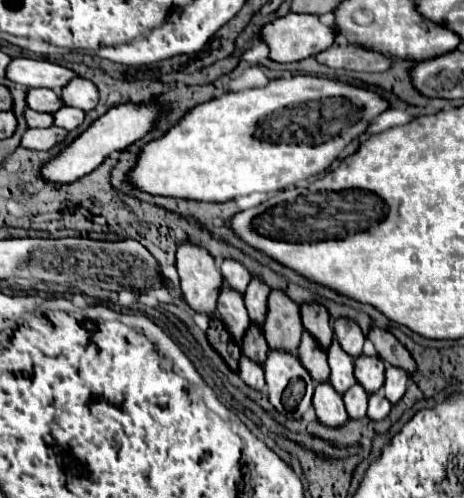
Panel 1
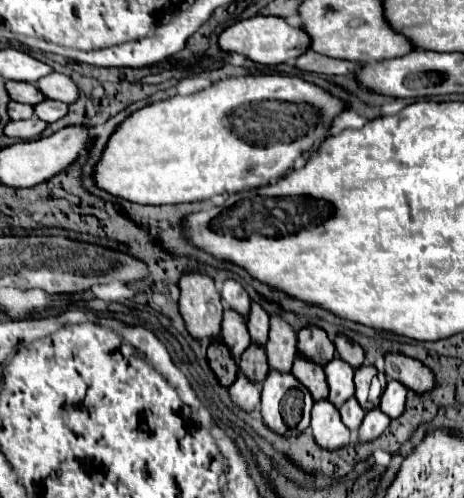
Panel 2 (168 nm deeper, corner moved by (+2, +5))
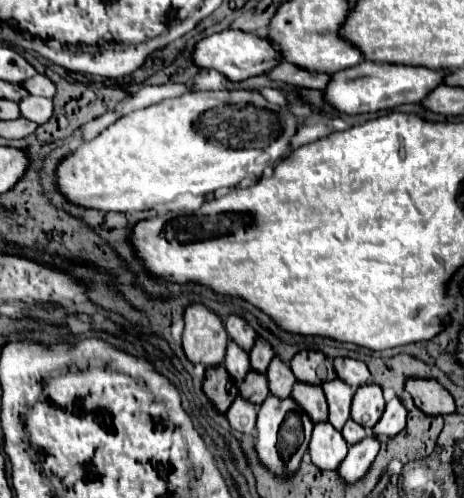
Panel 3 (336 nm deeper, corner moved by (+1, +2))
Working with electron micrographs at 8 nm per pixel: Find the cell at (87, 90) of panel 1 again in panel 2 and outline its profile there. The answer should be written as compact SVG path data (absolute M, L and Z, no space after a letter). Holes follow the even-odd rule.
M49 73L45 79L35 81L33 85L35 85L47 99L57 99L57 101L63 101L63 103L73 103L73 101L77 101L77 97L79 97L77 85L75 85L69 77L65 77L65 75L61 75L61 73Z

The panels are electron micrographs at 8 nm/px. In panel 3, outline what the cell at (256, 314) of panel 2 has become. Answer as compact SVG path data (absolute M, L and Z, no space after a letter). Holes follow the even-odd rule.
M256 336L256 342L254 342L252 350L250 350L250 366L252 366L252 370L264 374L270 360L272 360L272 356L274 356L274 348L268 344L268 340L264 340L262 336Z

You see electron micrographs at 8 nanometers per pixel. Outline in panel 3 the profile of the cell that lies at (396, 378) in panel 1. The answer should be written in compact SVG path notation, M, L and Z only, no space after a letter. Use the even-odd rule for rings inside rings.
M394 396L386 404L386 410L378 420L378 424L372 428L372 432L378 436L396 436L404 426L406 426L406 408L402 406L400 398Z

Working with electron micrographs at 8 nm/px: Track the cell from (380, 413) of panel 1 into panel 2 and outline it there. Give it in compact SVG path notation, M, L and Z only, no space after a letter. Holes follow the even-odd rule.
M381 409L367 411L365 419L357 431L357 443L369 443L369 441L381 437L381 433L385 433L389 423L391 423L391 419L385 413L381 413Z

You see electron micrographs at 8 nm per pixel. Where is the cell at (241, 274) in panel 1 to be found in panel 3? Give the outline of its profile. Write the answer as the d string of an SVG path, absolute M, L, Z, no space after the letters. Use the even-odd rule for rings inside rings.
M230 314L228 320L226 320L226 332L244 350L250 350L250 344L254 344L256 332L254 332L254 328L242 316Z

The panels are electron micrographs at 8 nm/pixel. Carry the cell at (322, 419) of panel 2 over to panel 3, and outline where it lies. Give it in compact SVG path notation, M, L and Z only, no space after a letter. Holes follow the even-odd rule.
M328 422L314 424L312 440L310 440L310 456L312 462L320 470L336 470L348 452L348 444L344 436Z

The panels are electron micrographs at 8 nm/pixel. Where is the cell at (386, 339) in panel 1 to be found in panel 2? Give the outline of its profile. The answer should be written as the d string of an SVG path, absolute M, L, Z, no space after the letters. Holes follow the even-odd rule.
M389 353L385 357L385 373L391 379L397 379L407 389L417 391L417 393L427 393L435 385L435 377L433 377L433 371L429 367L425 367L417 359L397 355L397 353Z

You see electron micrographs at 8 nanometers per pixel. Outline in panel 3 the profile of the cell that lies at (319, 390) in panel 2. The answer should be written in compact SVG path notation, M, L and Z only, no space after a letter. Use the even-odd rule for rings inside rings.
M296 382L292 388L292 398L298 400L298 404L302 404L312 422L322 422L328 418L328 404L320 386Z

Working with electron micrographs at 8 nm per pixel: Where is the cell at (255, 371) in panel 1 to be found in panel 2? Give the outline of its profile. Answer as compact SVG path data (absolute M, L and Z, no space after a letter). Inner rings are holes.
M239 373L237 381L229 387L231 401L241 411L247 411L247 413L253 413L259 407L259 393L261 393L261 387L249 381L247 377L243 377L243 373Z

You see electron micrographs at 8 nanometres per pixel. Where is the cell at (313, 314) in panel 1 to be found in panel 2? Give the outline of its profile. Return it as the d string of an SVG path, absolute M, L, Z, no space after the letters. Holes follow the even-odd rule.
M305 327L297 333L297 353L311 363L327 365L335 357L335 345L329 341L327 333L319 327Z

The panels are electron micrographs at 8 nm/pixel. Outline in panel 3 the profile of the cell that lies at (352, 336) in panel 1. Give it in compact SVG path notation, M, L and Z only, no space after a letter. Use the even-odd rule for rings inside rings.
M336 358L334 368L336 368L336 376L342 380L348 380L348 384L352 388L358 388L370 376L366 364L360 360L354 360L354 358Z

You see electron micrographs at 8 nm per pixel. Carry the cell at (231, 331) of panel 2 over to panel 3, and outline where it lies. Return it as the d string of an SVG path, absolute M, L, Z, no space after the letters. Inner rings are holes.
M234 340L228 342L228 350L224 356L224 366L226 370L234 376L234 380L240 384L246 376L246 372L250 370L250 360L248 360L248 352L244 348L240 348Z

